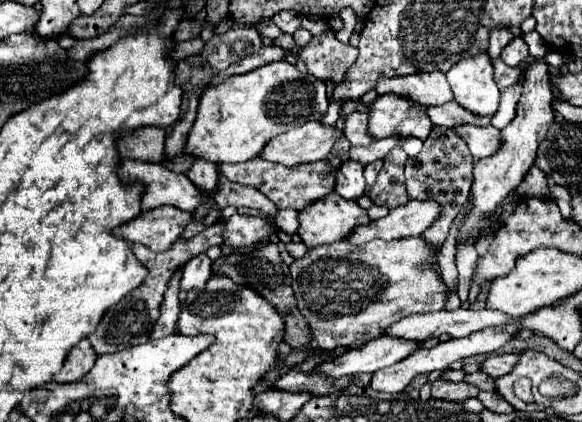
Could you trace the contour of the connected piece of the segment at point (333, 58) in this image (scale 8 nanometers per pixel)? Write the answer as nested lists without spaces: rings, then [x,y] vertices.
[[[329,27],[325,33],[313,35],[313,39],[301,49],[299,57],[305,61],[311,75],[339,85],[347,73],[347,67],[357,59],[357,47],[351,43],[341,43],[335,37],[335,29]]]

